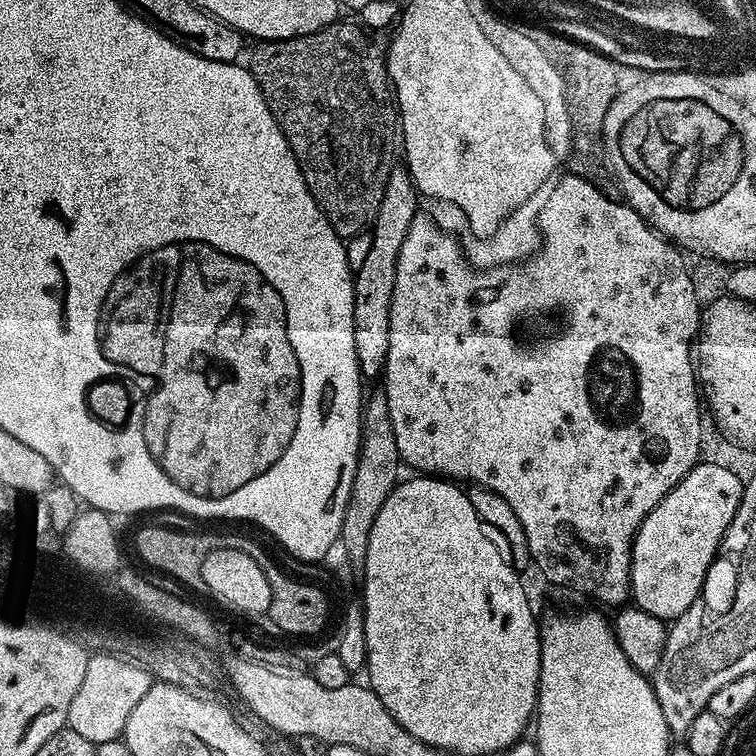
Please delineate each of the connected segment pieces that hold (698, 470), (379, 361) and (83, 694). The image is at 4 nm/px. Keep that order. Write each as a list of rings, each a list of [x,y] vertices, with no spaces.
[[[697,463],[646,514],[632,543],[632,595],[635,607],[671,622],[701,599],[704,579],[713,567],[726,530],[744,493],[741,477],[732,468]]]
[[[393,167],[390,178],[386,178],[386,194],[382,194],[382,206],[378,206],[376,220],[370,229],[370,250],[362,266],[355,269],[352,280],[352,350],[360,367],[360,375],[365,381],[384,375],[386,354],[390,350],[390,302],[394,298],[394,274],[398,274],[398,250],[402,250],[402,242],[406,242],[406,234],[418,215],[416,200],[418,201],[418,193],[407,167]]]
[[[107,654],[89,655],[82,686],[78,686],[74,702],[70,702],[67,727],[82,734],[82,738],[95,745],[121,739],[126,718],[130,718],[130,710],[134,710],[134,706],[142,702],[146,690],[150,690],[153,683],[150,673],[138,670],[127,662],[120,662],[117,657]]]

